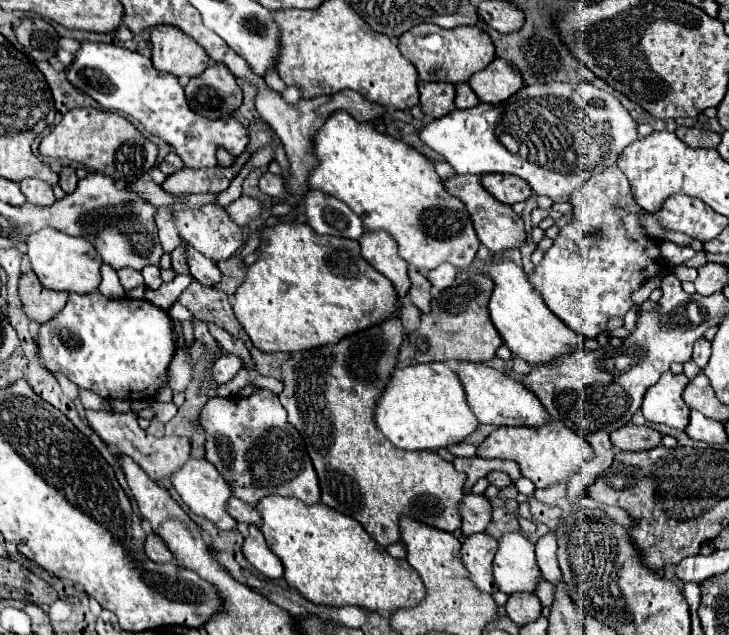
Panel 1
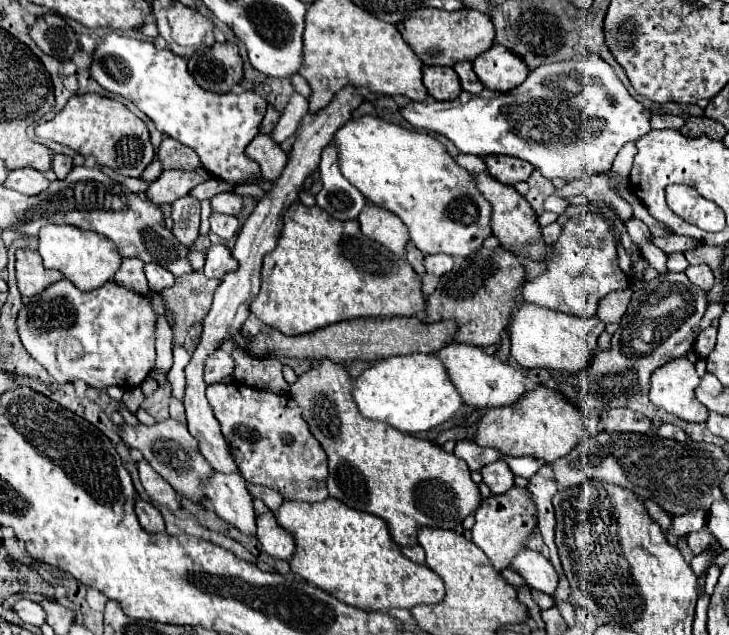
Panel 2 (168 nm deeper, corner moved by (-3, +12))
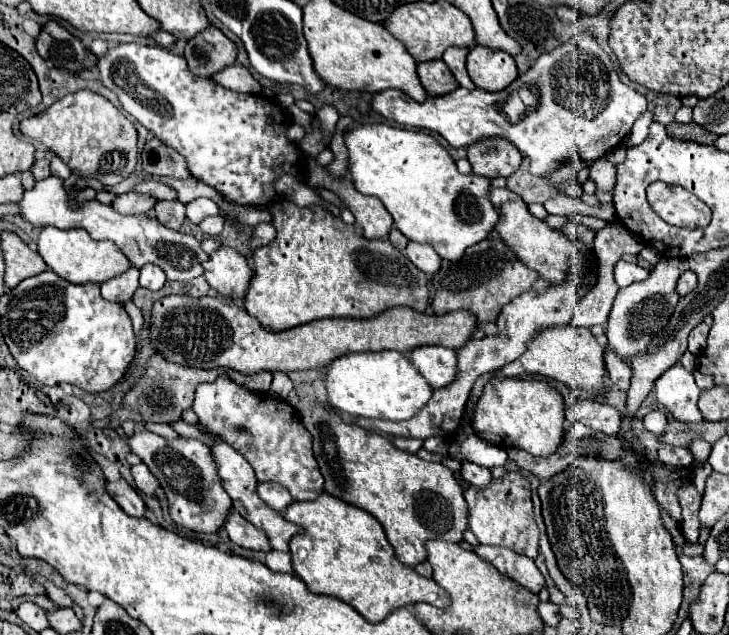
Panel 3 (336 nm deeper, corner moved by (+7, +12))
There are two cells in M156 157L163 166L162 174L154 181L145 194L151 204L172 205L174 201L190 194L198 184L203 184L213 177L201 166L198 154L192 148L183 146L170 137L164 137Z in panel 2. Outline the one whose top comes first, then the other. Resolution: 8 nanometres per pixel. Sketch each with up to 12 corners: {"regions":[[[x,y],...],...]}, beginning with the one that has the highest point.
{"regions":[[[164,137],[156,157],[163,169],[193,171],[198,154]],[[163,169],[145,194],[151,204],[172,205],[213,175]]]}

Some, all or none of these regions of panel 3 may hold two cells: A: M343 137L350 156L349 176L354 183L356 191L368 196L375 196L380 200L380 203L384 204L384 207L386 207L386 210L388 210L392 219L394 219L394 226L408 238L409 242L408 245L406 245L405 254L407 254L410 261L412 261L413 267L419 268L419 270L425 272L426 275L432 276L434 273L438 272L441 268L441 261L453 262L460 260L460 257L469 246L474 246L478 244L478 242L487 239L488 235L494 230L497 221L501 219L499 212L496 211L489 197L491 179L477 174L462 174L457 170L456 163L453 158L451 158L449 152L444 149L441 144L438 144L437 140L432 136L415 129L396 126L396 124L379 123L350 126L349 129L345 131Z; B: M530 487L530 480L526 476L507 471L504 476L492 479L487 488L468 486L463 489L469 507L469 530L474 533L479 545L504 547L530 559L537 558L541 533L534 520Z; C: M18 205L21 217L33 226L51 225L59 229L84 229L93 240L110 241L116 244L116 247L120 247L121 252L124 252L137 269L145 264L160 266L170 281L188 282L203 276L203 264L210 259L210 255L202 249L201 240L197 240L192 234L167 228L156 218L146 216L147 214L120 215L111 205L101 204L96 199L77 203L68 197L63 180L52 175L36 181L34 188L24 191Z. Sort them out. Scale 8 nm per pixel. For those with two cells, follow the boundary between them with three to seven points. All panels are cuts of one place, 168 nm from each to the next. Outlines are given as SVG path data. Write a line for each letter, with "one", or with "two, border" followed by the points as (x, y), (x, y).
A: two, border (409, 241), (427, 243), (443, 260)
B: one
C: one

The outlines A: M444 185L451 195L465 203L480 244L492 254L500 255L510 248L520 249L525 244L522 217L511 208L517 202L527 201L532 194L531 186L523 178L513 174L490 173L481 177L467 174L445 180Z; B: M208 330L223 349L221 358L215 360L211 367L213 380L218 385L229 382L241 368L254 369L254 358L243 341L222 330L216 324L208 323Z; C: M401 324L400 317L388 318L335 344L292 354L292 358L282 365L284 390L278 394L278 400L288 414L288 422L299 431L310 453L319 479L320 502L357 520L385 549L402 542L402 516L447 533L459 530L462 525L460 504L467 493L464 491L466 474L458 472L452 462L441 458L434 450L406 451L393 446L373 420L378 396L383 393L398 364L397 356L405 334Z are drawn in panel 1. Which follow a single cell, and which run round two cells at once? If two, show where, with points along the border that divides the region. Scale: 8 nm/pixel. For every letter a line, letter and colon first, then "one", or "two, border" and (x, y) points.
A: two, border (480, 177), (480, 183), (492, 195), (503, 203), (510, 205)
B: two, border (223, 353), (232, 353), (240, 359), (244, 366)
C: one

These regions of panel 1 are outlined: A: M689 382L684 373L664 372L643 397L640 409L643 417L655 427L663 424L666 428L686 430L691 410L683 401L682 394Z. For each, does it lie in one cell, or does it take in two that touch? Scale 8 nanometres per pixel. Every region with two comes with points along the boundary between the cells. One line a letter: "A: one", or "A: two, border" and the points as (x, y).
A: one

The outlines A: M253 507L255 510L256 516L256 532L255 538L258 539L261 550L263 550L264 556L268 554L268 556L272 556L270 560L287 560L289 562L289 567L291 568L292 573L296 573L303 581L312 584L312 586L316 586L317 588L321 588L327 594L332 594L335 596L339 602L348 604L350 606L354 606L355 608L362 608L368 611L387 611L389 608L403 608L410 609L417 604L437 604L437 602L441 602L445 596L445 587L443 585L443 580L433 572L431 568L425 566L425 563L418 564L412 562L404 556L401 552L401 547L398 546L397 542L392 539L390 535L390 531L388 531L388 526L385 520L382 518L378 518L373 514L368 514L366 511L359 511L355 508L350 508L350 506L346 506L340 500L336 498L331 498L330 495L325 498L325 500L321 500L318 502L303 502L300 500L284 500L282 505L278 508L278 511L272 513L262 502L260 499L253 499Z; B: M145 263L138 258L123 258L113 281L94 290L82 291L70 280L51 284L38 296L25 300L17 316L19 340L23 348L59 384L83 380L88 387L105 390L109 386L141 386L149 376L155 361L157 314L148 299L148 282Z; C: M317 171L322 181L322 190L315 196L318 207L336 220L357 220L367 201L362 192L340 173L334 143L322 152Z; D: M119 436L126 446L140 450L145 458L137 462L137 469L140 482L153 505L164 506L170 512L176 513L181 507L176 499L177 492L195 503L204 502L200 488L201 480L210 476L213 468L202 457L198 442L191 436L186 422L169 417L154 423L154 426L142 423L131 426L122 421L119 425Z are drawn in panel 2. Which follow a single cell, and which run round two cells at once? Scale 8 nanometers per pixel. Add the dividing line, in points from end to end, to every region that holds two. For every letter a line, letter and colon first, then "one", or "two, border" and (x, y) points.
A: two, border (275, 513), (275, 520), (291, 536), (294, 542), (294, 549), (289, 560)
B: two, border (112, 281), (129, 289), (146, 295)
C: one
D: two, border (145, 458), (147, 463), (176, 492)

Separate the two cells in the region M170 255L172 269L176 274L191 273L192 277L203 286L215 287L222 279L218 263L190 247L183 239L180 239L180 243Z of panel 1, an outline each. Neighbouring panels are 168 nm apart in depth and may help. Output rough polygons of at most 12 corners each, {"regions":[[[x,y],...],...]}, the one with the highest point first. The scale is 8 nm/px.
{"regions":[[[180,239],[171,253],[172,269],[176,274],[190,273],[186,260],[188,242]],[[193,247],[186,248],[192,277],[203,286],[221,279],[218,263]]]}

